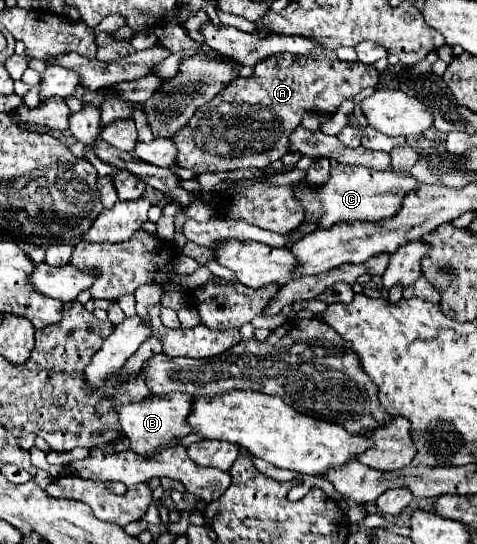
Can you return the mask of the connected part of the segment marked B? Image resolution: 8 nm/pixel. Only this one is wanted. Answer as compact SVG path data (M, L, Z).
M171 392L169 396L157 396L151 394L143 398L141 402L129 402L117 406L117 420L123 428L123 434L131 440L131 450L147 456L157 446L171 446L175 438L187 436L191 430L185 424L185 418L189 414L193 396L185 396L181 392Z

